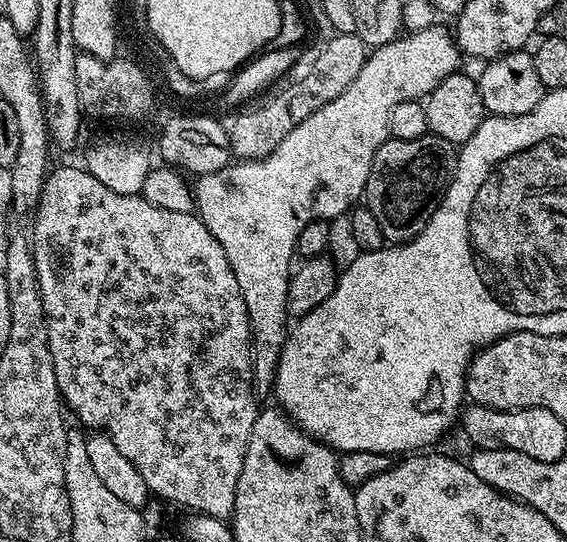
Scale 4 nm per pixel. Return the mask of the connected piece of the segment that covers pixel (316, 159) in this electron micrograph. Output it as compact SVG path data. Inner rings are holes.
M439 27L412 31L407 34L411 36L404 35L374 49L368 55L365 66L357 70L357 78L349 82L349 87L342 94L337 94L333 102L309 114L309 118L305 118L297 130L289 130L281 146L277 146L277 150L265 158L232 162L221 170L205 174L194 181L197 215L209 234L221 242L221 250L225 250L225 258L229 258L237 286L241 286L241 294L245 298L245 310L251 323L251 388L256 397L270 397L275 386L277 362L281 358L281 350L289 331L287 291L293 275L291 259L296 259L295 243L301 230L305 230L309 222L330 222L334 216L344 215L356 207L366 193L373 158L389 138L389 110L393 110L393 106L400 102L423 100L445 77L460 71L461 51L456 44L456 37Z

